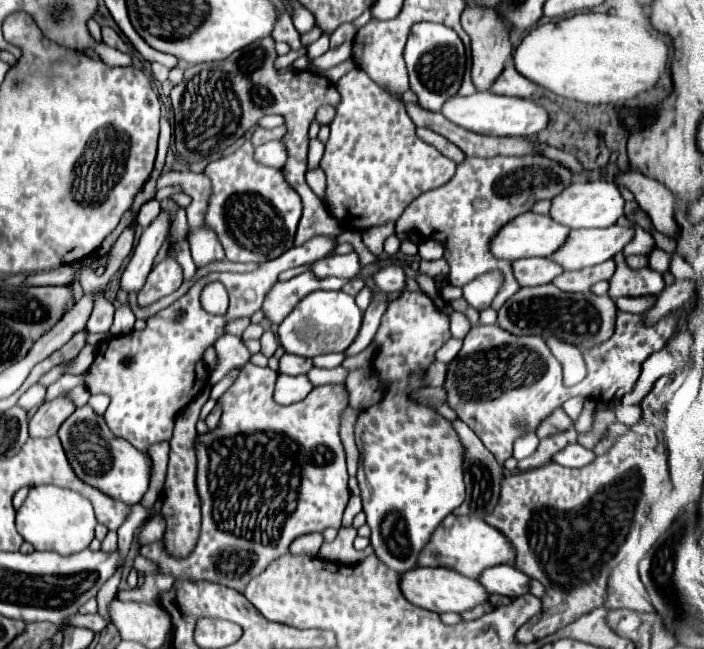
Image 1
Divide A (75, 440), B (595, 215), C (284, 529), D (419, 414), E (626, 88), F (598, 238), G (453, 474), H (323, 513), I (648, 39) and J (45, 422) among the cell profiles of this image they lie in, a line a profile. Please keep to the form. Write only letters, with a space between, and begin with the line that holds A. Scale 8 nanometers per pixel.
A
B
C H
D G
E I
F
J

